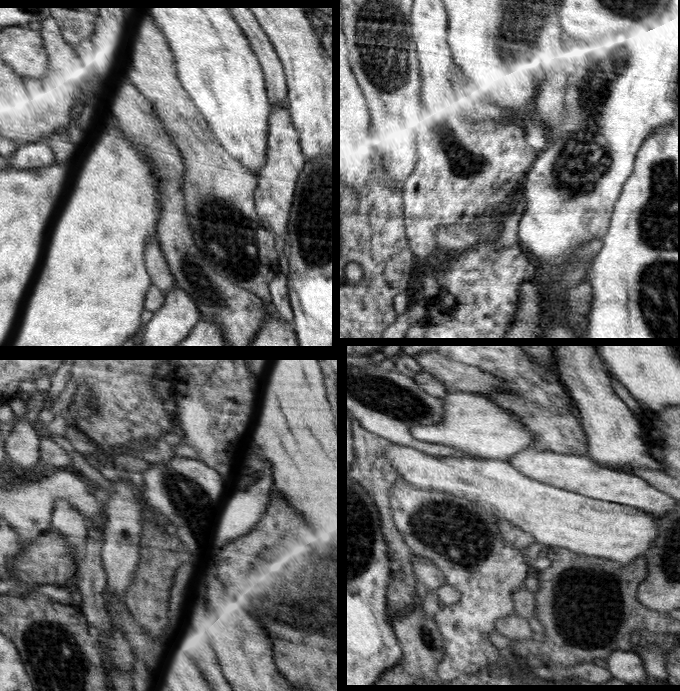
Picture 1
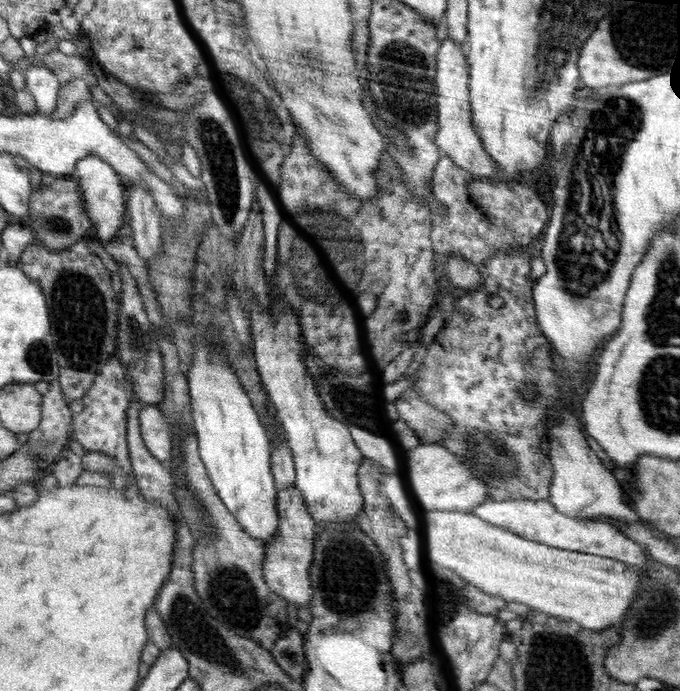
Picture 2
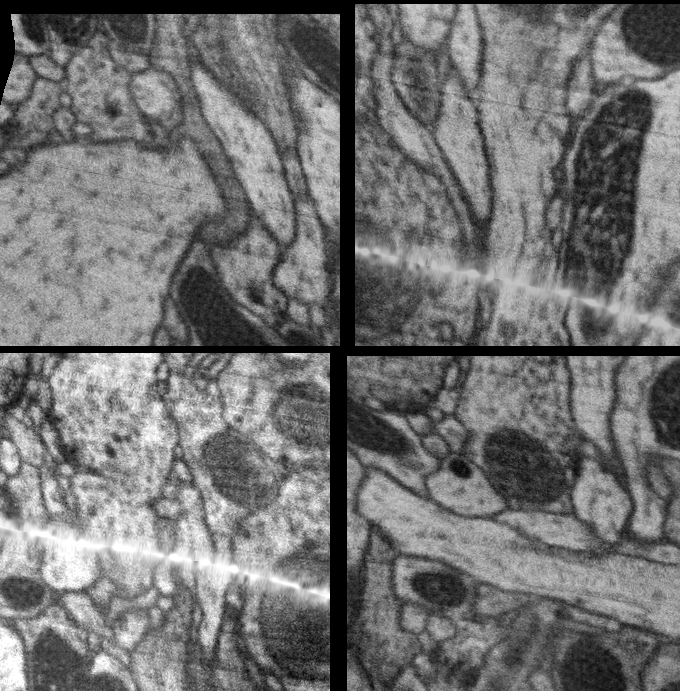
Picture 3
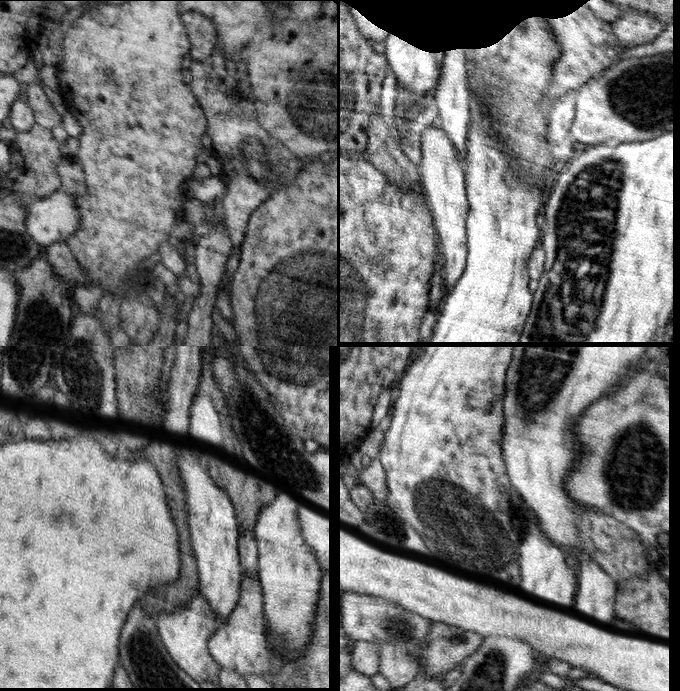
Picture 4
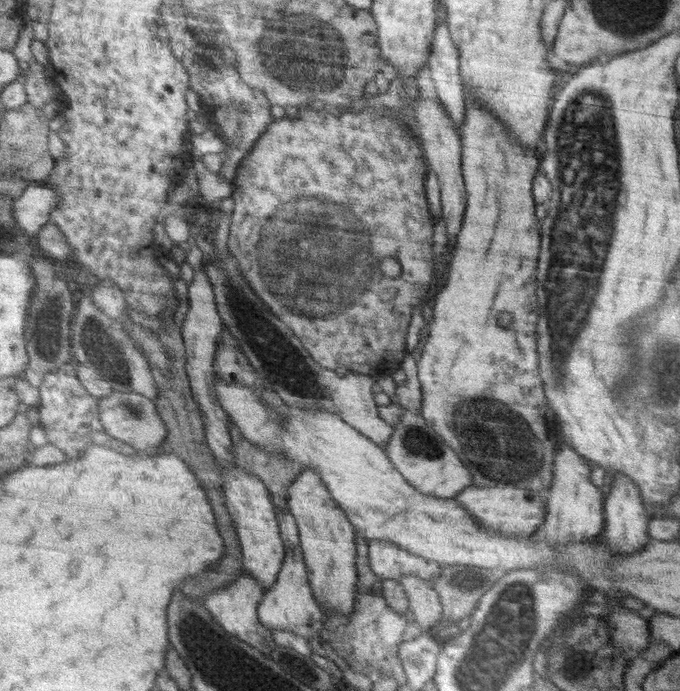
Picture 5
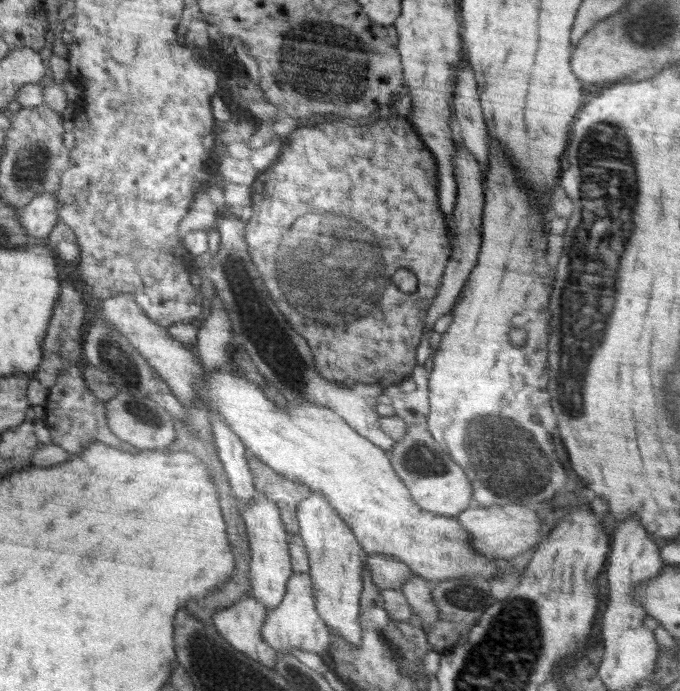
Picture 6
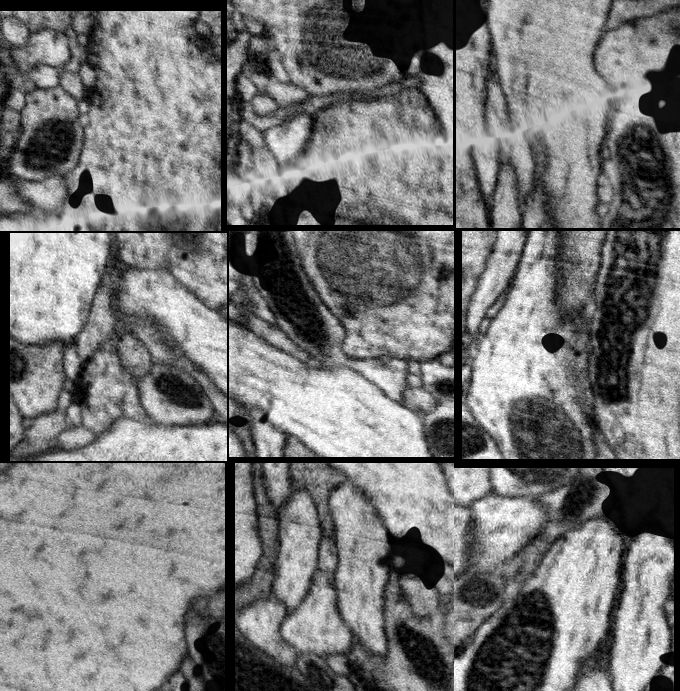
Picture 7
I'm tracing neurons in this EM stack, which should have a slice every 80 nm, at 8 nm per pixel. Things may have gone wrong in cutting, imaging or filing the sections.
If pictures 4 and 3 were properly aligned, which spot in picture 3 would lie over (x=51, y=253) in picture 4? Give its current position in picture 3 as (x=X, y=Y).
(x=61, y=599)

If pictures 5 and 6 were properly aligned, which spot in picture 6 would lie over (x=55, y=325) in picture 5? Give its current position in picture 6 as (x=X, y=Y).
(x=68, y=327)

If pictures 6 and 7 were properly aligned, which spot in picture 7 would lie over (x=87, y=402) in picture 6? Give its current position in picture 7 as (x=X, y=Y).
(x=124, y=381)

